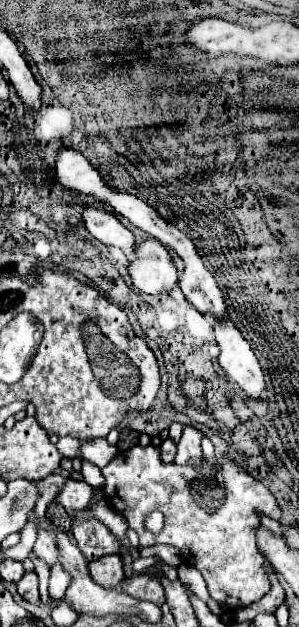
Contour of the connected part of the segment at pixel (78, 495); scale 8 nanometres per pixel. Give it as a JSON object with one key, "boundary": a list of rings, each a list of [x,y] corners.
{"boundary":[[[68,479],[64,483],[64,487],[58,493],[58,503],[70,513],[70,511],[78,511],[78,509],[86,509],[90,497],[94,495],[94,489],[86,483],[86,481],[74,481]]]}

